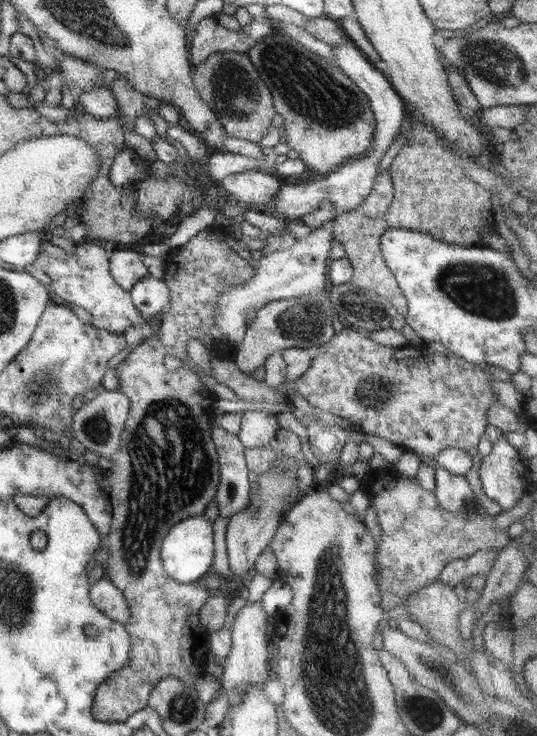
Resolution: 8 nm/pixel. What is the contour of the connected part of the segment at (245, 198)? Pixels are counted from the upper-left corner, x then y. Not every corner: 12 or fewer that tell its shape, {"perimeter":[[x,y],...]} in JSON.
{"perimeter":[[258,170],[219,184],[245,210],[272,210],[283,180]]}

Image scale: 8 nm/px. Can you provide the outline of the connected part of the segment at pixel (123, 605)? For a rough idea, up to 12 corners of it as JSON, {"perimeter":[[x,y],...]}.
{"perimeter":[[103,576],[90,586],[90,600],[106,616],[126,624],[123,592]]}

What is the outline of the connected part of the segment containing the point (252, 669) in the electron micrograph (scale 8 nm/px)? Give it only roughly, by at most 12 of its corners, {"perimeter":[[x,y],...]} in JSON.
{"perimeter":[[246,602],[231,628],[221,685],[230,706],[269,680],[266,617]]}

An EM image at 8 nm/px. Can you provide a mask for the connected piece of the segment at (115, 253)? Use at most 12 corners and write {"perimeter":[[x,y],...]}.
{"perimeter":[[111,249],[110,275],[130,291],[148,274],[142,253]]}

